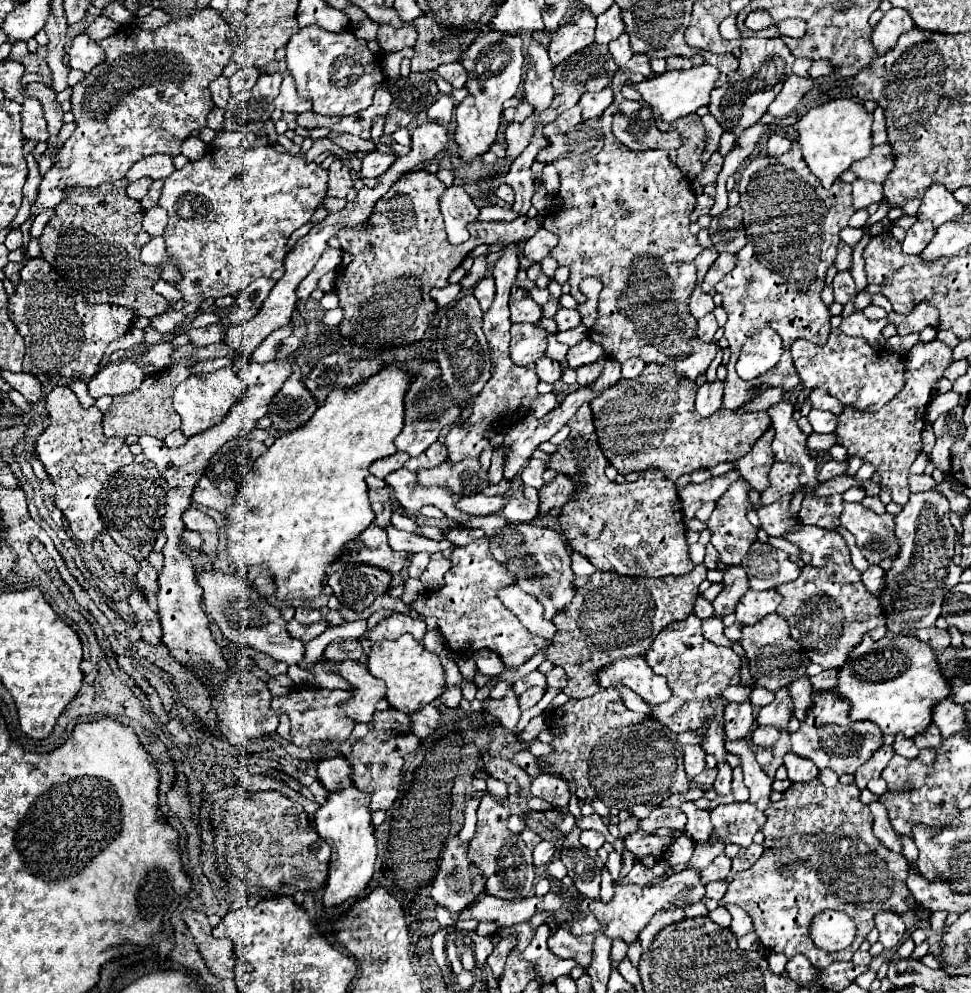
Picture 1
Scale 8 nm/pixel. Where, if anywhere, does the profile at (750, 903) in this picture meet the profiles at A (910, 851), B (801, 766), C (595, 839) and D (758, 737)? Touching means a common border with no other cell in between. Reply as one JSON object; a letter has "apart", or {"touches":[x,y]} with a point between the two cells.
{"A":{"touches":[904,856]},"B":{"touches":[805,781]},"C":"apart","D":"apart"}

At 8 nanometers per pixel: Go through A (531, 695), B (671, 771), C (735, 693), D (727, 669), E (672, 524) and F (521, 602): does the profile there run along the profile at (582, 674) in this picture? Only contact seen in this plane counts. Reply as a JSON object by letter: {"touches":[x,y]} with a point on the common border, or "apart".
{"A":"apart","B":{"touches":[585,697]},"C":"apart","D":{"touches":[665,627]},"E":{"touches":[645,576]},"F":{"touches":[556,630]}}

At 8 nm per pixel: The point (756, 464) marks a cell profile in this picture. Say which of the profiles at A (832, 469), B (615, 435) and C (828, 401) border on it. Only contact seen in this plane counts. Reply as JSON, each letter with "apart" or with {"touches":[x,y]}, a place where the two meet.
{"A":"apart","B":{"touches":[752,445]},"C":"apart"}

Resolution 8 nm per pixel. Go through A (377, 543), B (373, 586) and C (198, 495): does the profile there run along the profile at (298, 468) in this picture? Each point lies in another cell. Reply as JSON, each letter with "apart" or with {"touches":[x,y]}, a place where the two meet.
{"A":{"touches":[354,540]},"B":{"touches":[329,570]},"C":{"touches":[229,505]}}

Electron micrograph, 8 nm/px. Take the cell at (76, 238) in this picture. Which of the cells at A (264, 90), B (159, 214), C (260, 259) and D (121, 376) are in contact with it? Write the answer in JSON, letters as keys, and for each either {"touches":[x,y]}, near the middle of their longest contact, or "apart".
{"A":"apart","B":{"touches":[143,227]},"C":{"touches":[158,314]},"D":"apart"}

